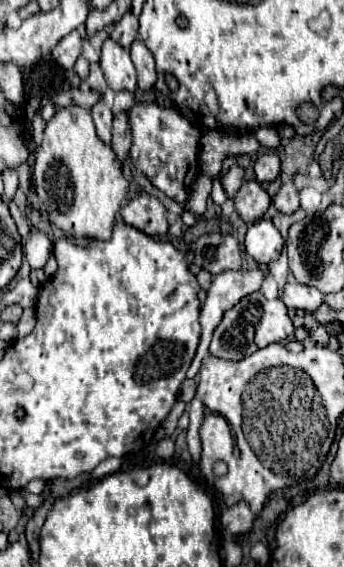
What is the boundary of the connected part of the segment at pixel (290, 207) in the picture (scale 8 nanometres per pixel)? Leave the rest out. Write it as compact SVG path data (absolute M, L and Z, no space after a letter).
M291 181L281 185L281 189L277 191L277 195L273 199L273 205L279 213L285 213L285 215L291 215L299 209L299 191L295 189L295 185Z

